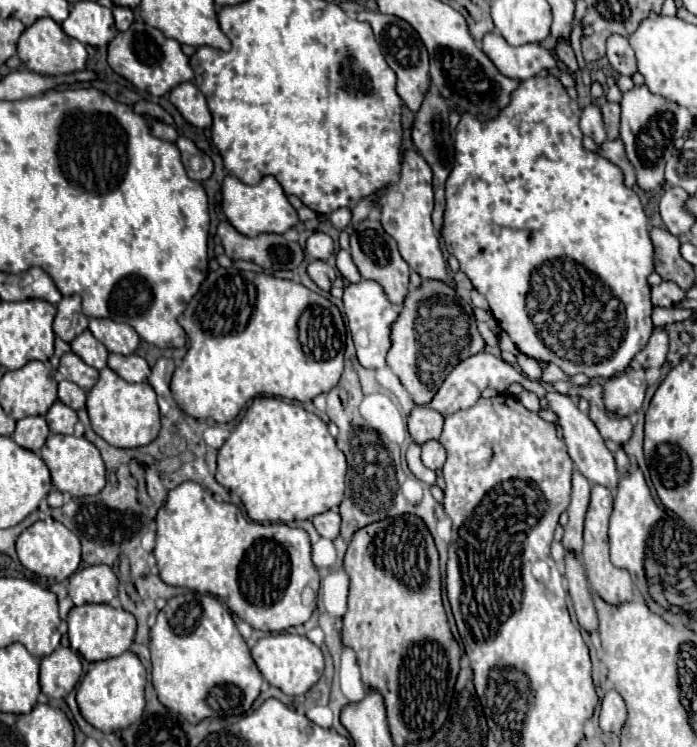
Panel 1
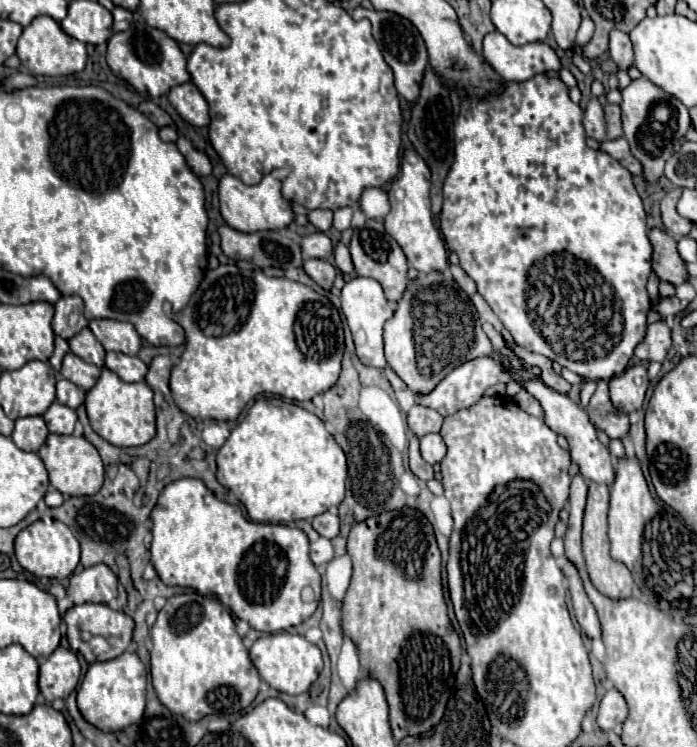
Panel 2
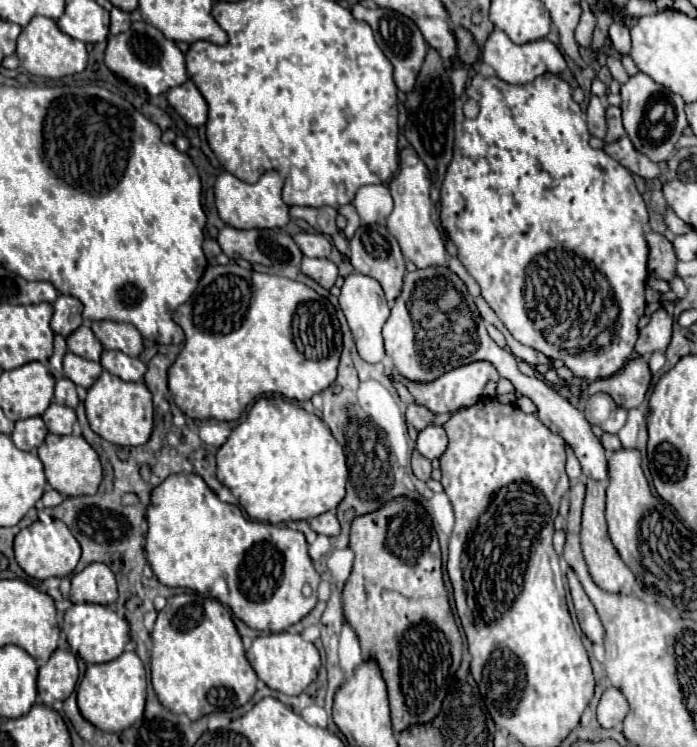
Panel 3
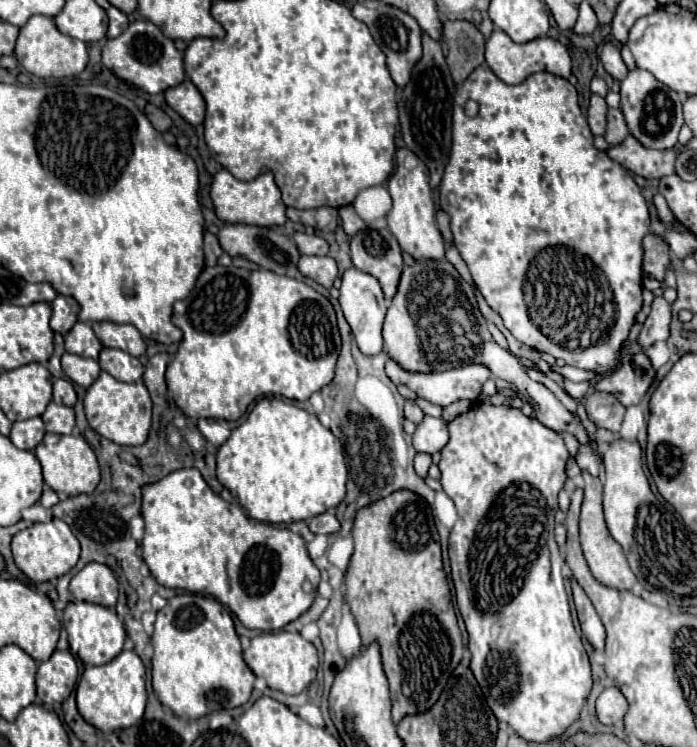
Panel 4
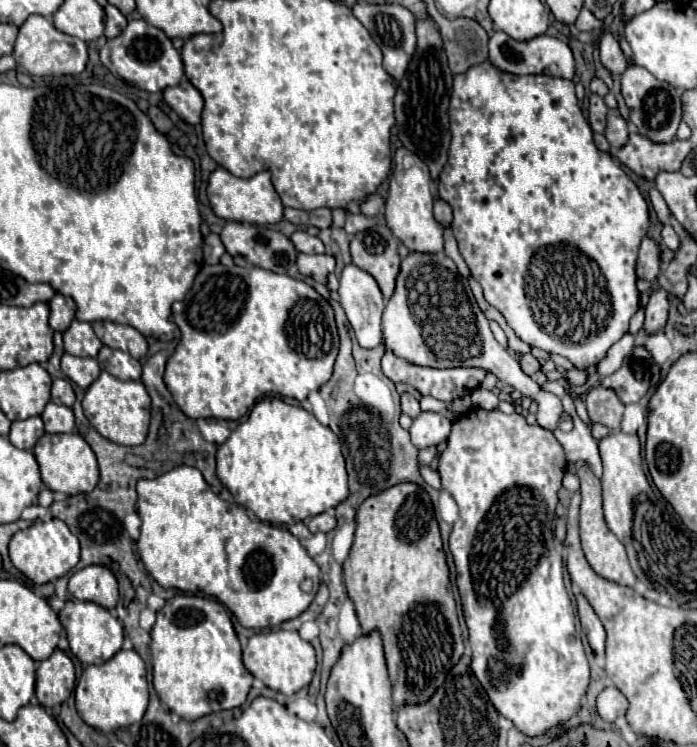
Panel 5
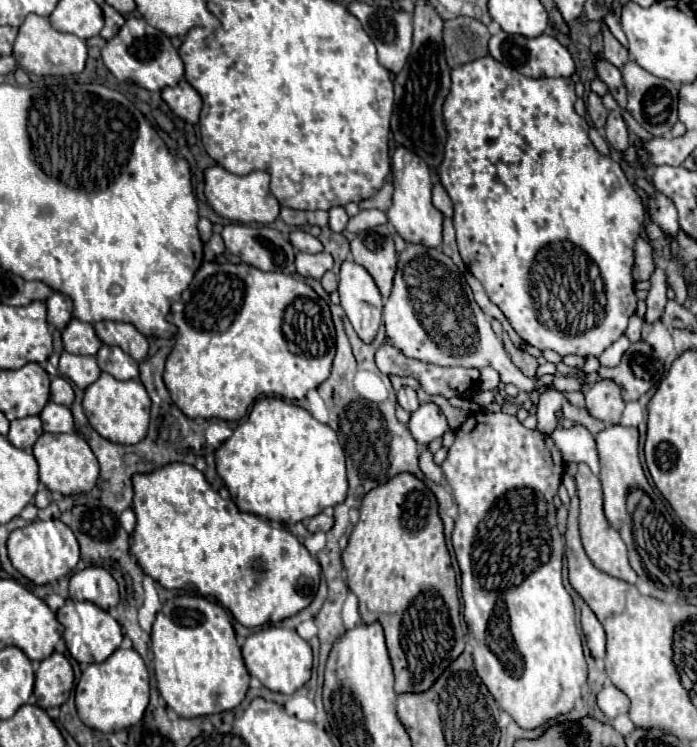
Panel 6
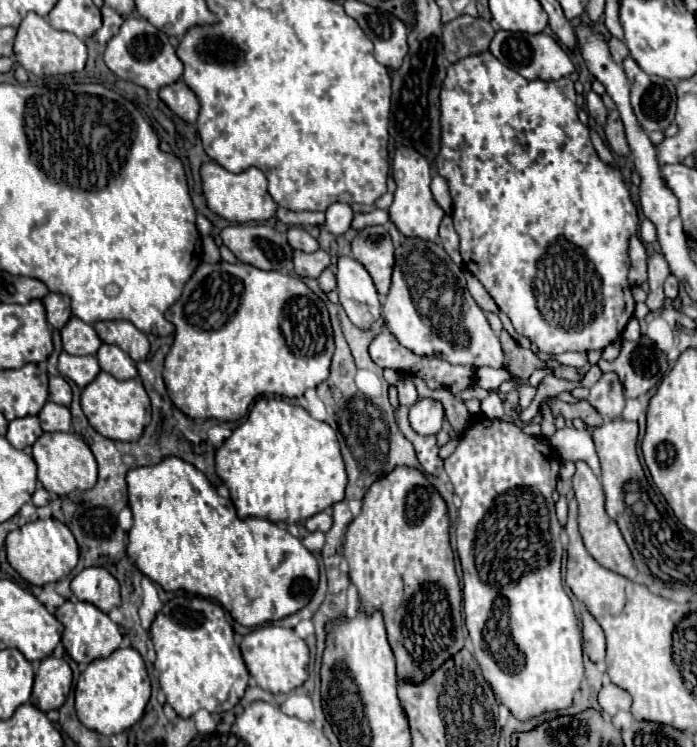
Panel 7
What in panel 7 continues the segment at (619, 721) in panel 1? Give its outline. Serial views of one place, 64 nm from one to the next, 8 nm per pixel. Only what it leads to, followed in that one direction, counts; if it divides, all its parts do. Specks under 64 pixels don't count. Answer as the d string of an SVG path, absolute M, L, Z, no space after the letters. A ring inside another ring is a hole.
M606 684L598 694L598 704L602 706L602 710L606 714L616 716L616 712L620 712L620 710L630 710L632 698L626 690L622 690L614 684Z

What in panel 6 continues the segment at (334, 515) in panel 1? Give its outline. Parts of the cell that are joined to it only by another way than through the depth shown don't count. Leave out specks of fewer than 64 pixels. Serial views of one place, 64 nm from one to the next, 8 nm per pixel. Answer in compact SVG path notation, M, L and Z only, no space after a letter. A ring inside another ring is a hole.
M328 510L316 514L314 518L310 518L306 522L308 532L328 532L332 526L334 526L334 518L332 518L332 512L328 512Z

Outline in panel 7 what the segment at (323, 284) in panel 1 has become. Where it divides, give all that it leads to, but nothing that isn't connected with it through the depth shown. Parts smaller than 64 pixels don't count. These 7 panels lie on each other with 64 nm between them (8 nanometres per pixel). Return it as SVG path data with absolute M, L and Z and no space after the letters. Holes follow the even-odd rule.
M316 250L312 254L294 252L294 270L298 276L310 276L310 278L318 278L322 274L322 270L326 270L330 266L330 256L324 250Z

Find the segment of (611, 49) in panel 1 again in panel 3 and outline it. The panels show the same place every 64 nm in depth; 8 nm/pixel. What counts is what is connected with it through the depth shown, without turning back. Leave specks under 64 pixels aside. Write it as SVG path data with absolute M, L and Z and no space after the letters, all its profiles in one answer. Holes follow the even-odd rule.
M612 24L610 26L610 42L616 54L626 56L630 54L630 30L620 26L620 24Z

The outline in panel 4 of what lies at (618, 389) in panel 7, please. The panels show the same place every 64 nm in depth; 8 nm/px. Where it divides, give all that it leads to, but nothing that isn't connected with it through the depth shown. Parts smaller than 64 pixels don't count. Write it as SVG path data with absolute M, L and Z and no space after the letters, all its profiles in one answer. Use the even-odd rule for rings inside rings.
M592 392L586 402L586 414L592 422L596 422L598 428L606 428L610 432L618 432L620 424L624 420L624 412L626 408L612 396L606 392Z

